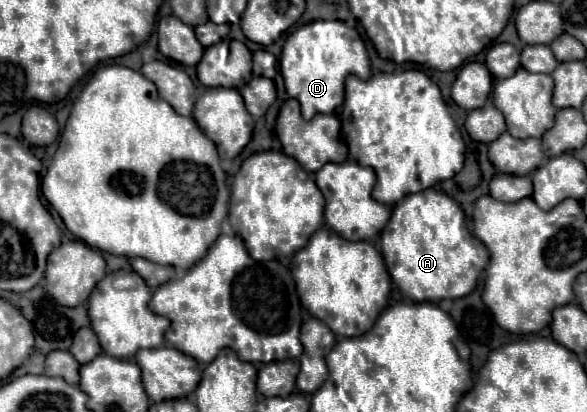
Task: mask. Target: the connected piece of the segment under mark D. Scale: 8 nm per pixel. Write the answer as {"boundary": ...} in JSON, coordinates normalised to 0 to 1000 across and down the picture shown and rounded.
{"boundary":[[[540,49],[509,63],[489,87],[479,126],[479,184],[489,228],[509,243],[520,291],[537,277],[564,277],[584,252],[584,204],[595,180],[615,194],[632,184],[625,121],[605,68],[578,49]]]}

